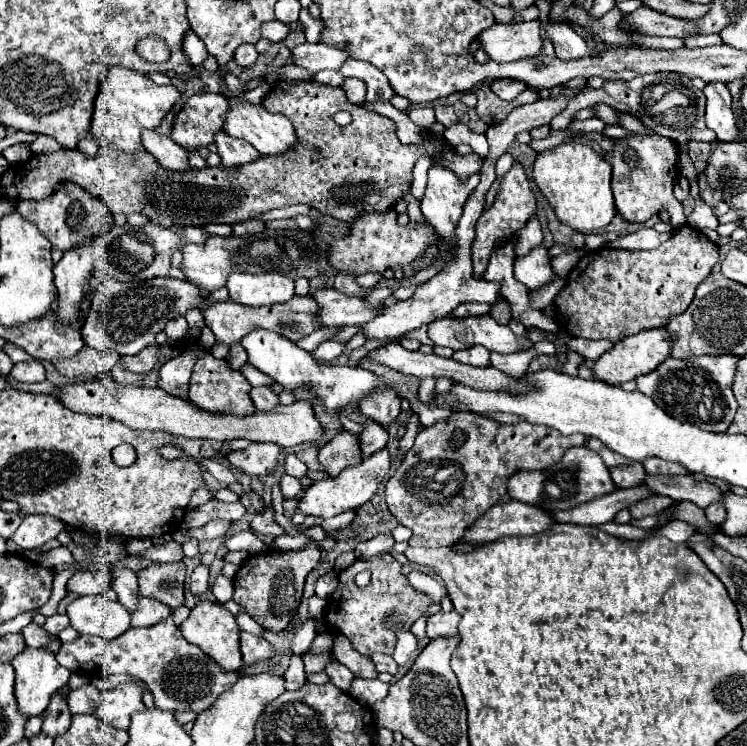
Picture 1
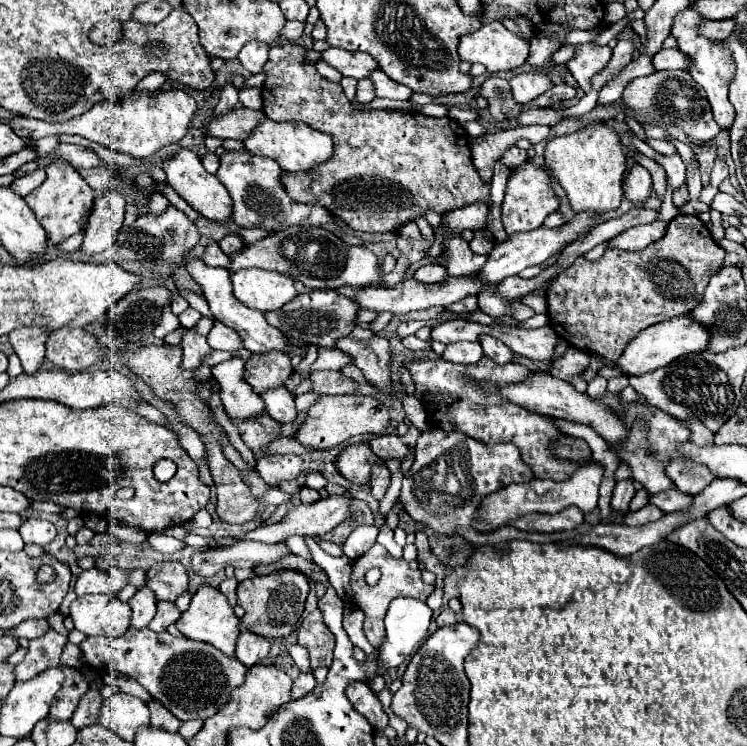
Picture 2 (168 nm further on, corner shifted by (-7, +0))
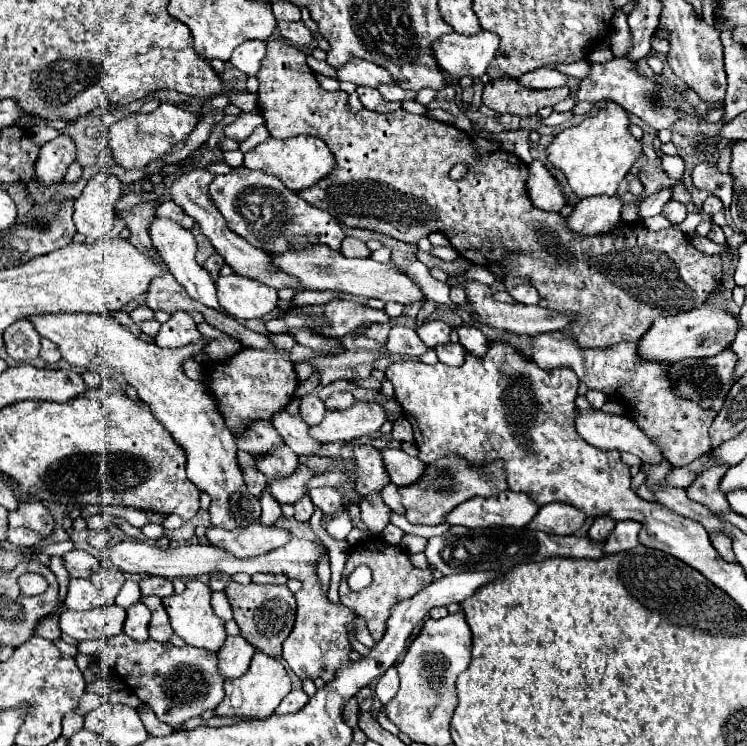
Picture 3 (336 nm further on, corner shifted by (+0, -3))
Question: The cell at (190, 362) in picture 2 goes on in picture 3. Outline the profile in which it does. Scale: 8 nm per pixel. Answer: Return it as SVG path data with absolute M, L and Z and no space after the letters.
M180 311L180 313L172 313L172 317L162 323L160 333L156 335L156 343L170 343L172 347L182 347L188 345L192 341L196 341L200 337L194 319Z

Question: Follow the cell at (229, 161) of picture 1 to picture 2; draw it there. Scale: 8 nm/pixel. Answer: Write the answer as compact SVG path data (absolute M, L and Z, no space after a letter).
M229 150L221 156L221 166L217 170L219 182L229 190L233 198L233 220L243 228L263 226L269 232L283 230L287 226L321 226L333 234L341 234L341 228L333 222L331 212L317 204L297 204L287 198L281 186L281 172L279 164L268 157L255 156L247 150Z

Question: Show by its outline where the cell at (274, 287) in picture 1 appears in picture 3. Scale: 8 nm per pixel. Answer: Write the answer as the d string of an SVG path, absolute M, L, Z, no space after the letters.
M236 273L218 277L216 289L220 307L236 319L258 319L278 305L276 289Z

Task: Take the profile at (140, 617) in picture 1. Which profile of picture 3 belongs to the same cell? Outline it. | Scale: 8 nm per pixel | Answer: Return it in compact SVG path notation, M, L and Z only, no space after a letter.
M142 597L140 599L152 613L152 621L150 621L150 639L158 641L158 643L168 643L170 637L174 635L172 627L170 627L170 621L168 621L168 615L166 615L166 609L160 601L160 597Z

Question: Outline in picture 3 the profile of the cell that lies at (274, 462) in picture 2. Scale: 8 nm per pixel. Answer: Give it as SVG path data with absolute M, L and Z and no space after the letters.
M300 465L296 473L292 473L292 477L284 477L284 481L268 483L268 491L272 493L272 497L276 497L278 503L294 505L298 499L308 495L306 483L310 477L314 477L314 473L306 465Z

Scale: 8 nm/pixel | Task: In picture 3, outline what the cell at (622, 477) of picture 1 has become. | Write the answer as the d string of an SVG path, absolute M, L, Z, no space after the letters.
M596 517L594 523L592 523L592 527L590 527L590 531L588 531L588 537L590 537L592 541L604 543L606 537L612 533L614 525L616 525L616 521L612 521L612 519L608 519L608 517Z

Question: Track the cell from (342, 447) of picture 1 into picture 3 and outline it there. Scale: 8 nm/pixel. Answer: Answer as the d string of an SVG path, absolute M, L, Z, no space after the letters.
M358 445L358 447L354 447L354 459L356 459L354 489L360 495L378 493L386 485L390 485L390 475L384 467L384 461L382 461L378 449L374 449L370 445Z

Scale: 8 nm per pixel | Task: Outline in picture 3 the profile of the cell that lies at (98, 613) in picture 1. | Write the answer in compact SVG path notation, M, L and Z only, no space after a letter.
M118 605L96 607L88 611L72 611L64 609L60 615L62 633L70 635L76 641L86 639L110 639L122 633L122 625L126 619L126 611Z

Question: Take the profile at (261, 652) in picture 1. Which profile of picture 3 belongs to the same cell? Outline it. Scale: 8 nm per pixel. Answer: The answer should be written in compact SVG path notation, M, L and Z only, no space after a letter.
M240 635L226 637L224 645L216 655L218 655L220 675L226 679L236 679L248 671L250 659L254 655L254 647Z

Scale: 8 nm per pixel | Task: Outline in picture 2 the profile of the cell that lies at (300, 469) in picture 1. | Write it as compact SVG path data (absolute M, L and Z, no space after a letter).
M307 470L305 476L303 476L303 482L305 482L305 486L315 488L315 490L325 488L325 484L327 484L327 480L325 480L325 478L321 476L321 472L317 472L317 470Z

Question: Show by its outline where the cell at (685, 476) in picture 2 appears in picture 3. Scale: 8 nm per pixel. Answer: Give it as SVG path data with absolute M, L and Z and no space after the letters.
M712 465L712 469L708 469L708 473L700 475L688 489L686 495L692 501L702 503L704 507L708 507L712 513L724 513L730 511L730 505L726 501L724 491L720 489L720 481L724 477L726 469L720 469L720 465Z

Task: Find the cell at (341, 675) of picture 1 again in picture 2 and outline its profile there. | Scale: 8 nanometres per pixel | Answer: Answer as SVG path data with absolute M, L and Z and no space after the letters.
M351 682L345 690L349 702L355 706L355 710L363 712L365 718L369 718L371 726L375 726L375 730L383 730L389 724L389 718L379 702L379 698L369 690L369 686L365 682Z

